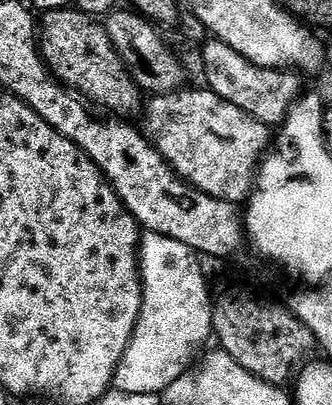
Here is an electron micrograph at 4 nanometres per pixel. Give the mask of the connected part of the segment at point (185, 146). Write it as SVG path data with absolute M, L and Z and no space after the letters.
M208 87L197 89L194 93L185 92L174 91L168 95L153 95L148 98L150 101L149 106L148 101L144 106L145 125L143 124L146 138L186 185L209 197L218 197L220 201L244 202L255 185L255 170L266 152L271 137L270 130L248 113L243 113L239 107L224 101Z

